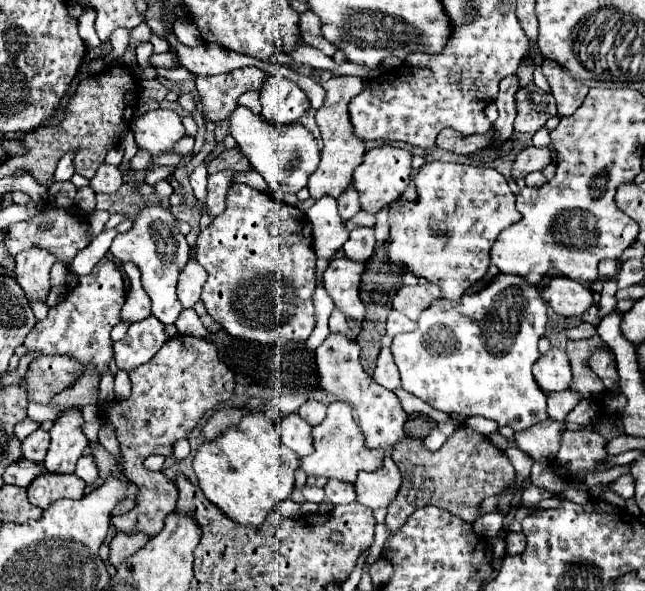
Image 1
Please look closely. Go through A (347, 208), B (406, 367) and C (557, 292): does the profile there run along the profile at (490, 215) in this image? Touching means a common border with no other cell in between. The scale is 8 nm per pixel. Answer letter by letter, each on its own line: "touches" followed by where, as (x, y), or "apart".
A: apart
B: touches (454, 300)
C: apart

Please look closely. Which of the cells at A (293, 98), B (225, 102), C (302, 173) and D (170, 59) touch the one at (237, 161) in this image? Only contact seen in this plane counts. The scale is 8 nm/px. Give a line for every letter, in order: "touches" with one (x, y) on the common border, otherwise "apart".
A: apart
B: apart
C: touches (245, 156)
D: apart

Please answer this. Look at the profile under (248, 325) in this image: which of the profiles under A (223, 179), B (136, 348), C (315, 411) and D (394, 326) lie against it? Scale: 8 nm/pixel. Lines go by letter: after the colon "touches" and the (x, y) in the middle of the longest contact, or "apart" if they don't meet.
A: touches (225, 202)
B: apart
C: apart
D: apart

